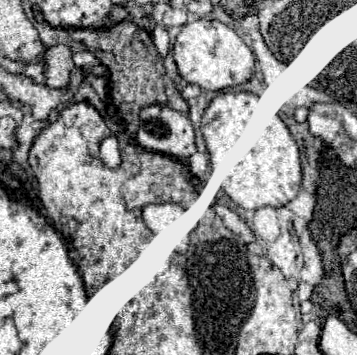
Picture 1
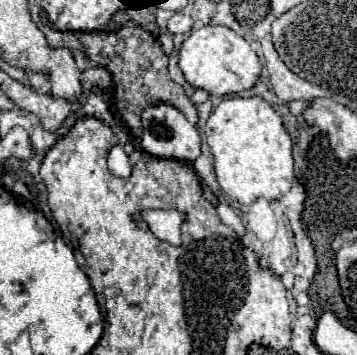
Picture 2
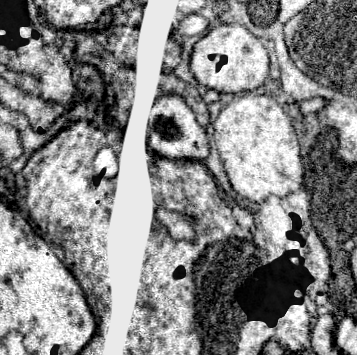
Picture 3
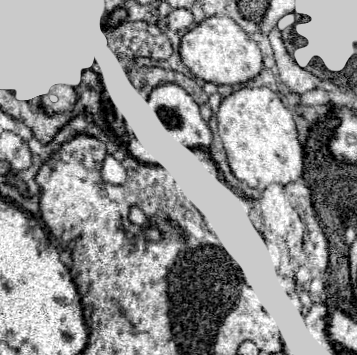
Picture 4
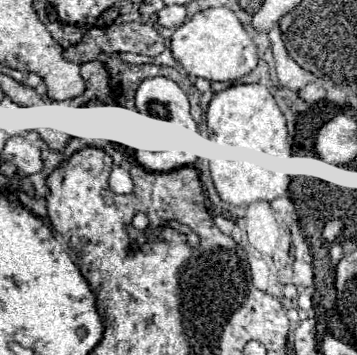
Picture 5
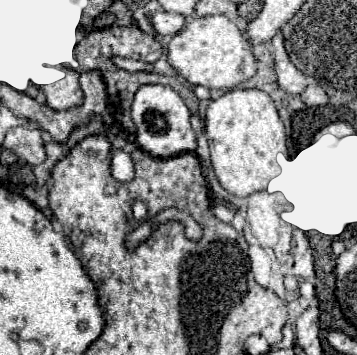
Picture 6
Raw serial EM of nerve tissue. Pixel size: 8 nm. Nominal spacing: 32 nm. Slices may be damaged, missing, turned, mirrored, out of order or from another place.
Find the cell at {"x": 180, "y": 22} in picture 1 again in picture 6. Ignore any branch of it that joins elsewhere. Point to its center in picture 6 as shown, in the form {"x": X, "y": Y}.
{"x": 166, "y": 24}

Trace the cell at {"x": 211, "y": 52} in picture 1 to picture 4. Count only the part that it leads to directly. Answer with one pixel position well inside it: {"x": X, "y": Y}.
{"x": 218, "y": 52}

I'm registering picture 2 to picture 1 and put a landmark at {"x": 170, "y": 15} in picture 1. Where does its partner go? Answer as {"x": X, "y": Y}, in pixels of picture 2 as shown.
{"x": 177, "y": 21}

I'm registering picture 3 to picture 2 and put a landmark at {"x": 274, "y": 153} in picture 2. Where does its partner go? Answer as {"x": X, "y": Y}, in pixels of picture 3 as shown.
{"x": 283, "y": 154}

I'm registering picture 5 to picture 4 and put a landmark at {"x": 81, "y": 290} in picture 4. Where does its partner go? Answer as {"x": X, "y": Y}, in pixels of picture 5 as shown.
{"x": 93, "y": 287}

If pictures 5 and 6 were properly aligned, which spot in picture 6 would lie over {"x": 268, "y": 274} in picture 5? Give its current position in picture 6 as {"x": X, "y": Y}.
{"x": 269, "y": 266}

